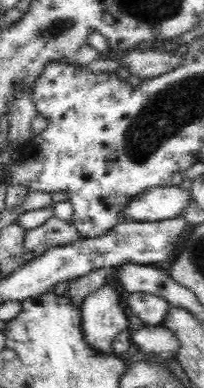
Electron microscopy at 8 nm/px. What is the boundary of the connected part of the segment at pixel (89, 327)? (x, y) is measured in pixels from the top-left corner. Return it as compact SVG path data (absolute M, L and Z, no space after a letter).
M105 284L81 304L82 340L97 357L114 355L113 339L128 328L128 315L114 284Z

